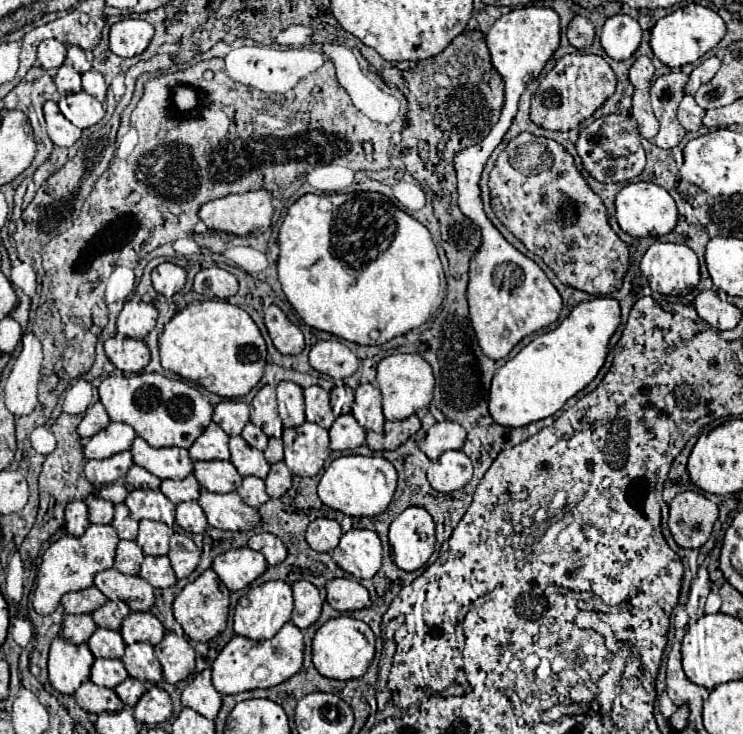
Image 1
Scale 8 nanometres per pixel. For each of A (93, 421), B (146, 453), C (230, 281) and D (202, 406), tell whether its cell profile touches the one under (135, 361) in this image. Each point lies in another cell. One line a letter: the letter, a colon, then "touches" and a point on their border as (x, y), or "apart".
A: apart
B: apart
C: apart
D: touches (129, 374)

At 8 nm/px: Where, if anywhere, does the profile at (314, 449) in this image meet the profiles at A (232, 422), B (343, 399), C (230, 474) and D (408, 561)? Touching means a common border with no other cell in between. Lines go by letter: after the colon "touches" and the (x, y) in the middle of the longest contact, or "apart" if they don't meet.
A: apart
B: apart
C: apart
D: apart

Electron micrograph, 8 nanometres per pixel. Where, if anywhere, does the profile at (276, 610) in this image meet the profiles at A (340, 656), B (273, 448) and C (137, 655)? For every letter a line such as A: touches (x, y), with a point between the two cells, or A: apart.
A: apart
B: apart
C: apart

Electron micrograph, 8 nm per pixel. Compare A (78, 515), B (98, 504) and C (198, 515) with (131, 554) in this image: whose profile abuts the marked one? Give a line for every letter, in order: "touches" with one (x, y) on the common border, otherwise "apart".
A: apart
B: apart
C: apart

